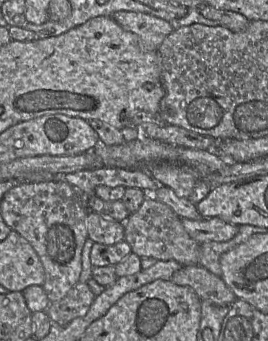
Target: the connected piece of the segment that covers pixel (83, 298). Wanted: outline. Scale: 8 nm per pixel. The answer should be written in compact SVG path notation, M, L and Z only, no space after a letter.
M79 281L62 299L50 303L46 312L52 322L67 325L73 319L86 315L95 297L90 287Z

